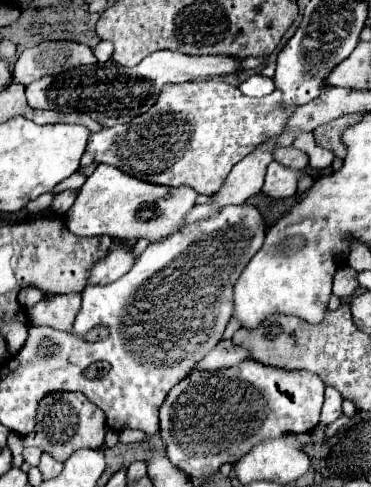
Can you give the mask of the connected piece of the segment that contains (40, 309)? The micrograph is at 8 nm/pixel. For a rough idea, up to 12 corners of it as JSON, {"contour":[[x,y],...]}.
{"contour":[[80,294],[44,298],[28,310],[32,326],[72,332]]}

